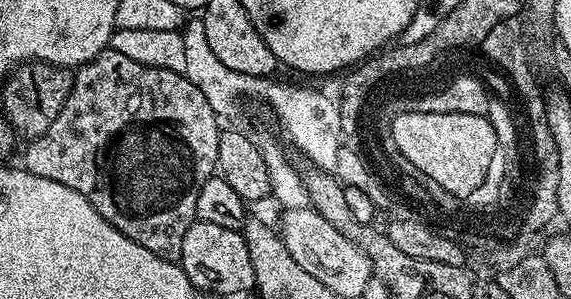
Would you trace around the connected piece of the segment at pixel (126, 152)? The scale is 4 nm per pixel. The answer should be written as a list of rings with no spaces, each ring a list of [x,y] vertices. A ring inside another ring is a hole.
[[[105,49],[101,55],[94,57],[89,63],[84,63],[73,74],[72,92],[70,97],[66,97],[66,105],[62,109],[62,113],[58,113],[58,117],[54,117],[53,124],[50,125],[50,129],[46,129],[46,133],[42,133],[42,137],[31,140],[25,146],[28,148],[24,151],[22,167],[23,170],[34,173],[38,177],[58,181],[58,185],[66,185],[66,189],[74,189],[78,193],[82,193],[90,201],[90,205],[94,205],[94,209],[98,209],[98,213],[102,213],[102,217],[106,217],[106,221],[110,221],[110,225],[114,225],[114,229],[118,229],[126,237],[130,237],[130,241],[138,241],[138,245],[142,245],[142,249],[150,249],[150,253],[154,253],[158,257],[176,261],[179,260],[182,253],[182,237],[186,237],[186,229],[190,229],[190,225],[197,222],[198,193],[202,193],[202,185],[206,185],[206,181],[217,170],[218,141],[222,130],[222,124],[219,122],[221,123],[221,120],[216,111],[210,109],[210,101],[206,101],[206,97],[202,97],[202,93],[198,93],[196,86],[185,75],[171,72],[170,69],[156,68],[150,64],[132,61],[130,58],[124,57],[122,53]]]

